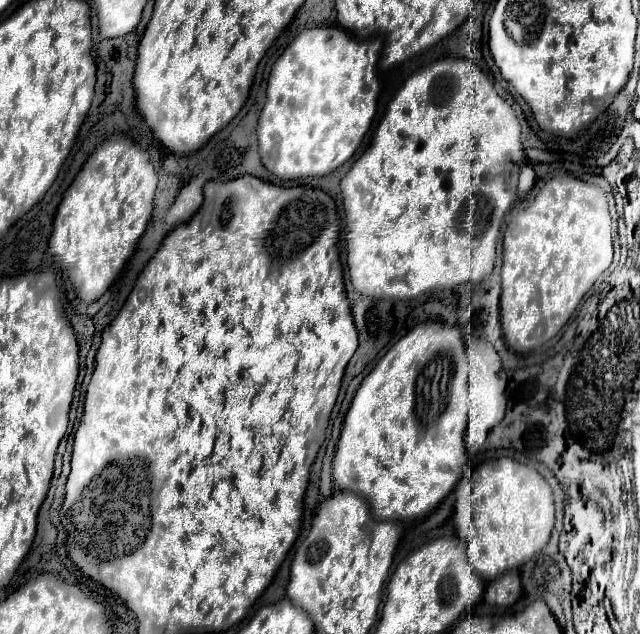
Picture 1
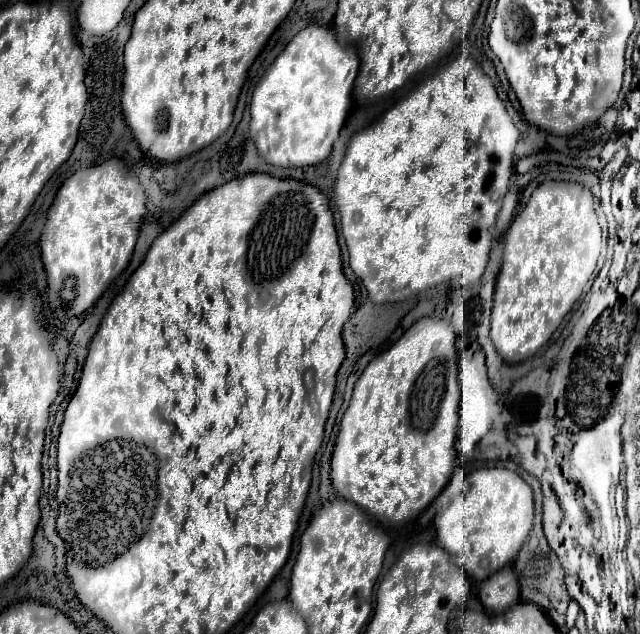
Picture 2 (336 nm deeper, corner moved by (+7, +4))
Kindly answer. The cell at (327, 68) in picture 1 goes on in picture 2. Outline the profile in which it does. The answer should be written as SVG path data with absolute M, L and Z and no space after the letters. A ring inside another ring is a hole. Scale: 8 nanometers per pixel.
M308 25L292 37L292 41L284 47L284 51L276 57L256 85L250 101L250 137L254 139L258 153L266 159L266 163L274 167L310 167L318 165L330 155L332 143L338 139L350 111L358 67L358 49L352 45L340 45L334 31L328 27Z

